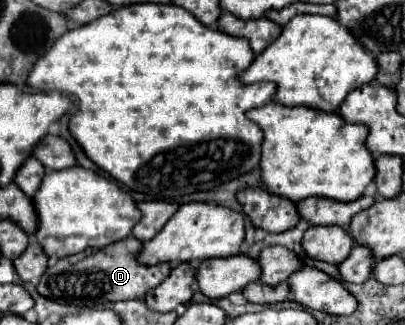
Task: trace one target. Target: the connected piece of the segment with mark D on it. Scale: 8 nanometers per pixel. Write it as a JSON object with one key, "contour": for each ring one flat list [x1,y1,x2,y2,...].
{"contour":[[130,235,128,239,122,239,120,243,112,243,110,247,92,251,88,255,86,251,82,251,80,255,68,255,64,259,58,259,54,267,46,269,36,289,40,295,48,299,54,299,64,305,76,305,80,309,144,297,152,287,160,285,170,275,170,265,158,263,152,267,144,267,136,259,136,255,140,253,140,247,142,247,142,241]]}

